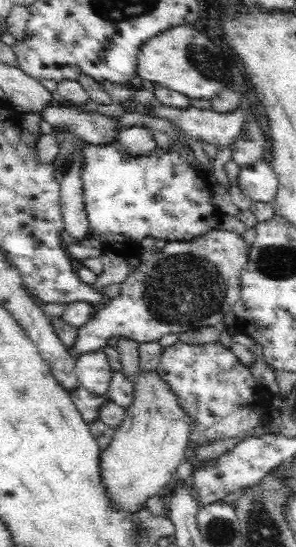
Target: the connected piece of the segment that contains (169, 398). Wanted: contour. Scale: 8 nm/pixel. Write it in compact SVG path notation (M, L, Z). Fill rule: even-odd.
M139 367L132 381L132 403L126 407L124 421L116 428L112 443L101 453L103 479L116 504L136 512L144 499L158 495L186 457L199 420L184 411L179 396L157 368Z

